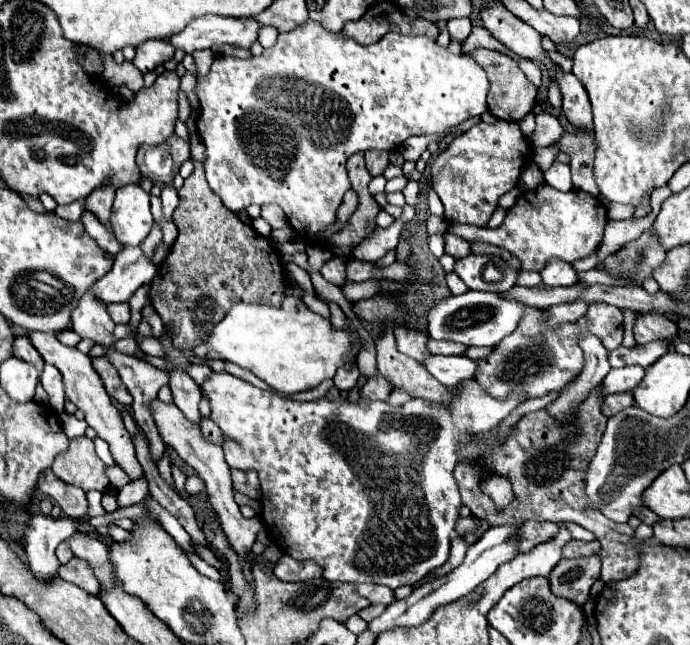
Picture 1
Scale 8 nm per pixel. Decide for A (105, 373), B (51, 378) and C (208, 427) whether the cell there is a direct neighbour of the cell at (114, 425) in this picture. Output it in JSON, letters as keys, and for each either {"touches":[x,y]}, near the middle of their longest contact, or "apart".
{"A":{"touches":[103,385]},"B":{"touches":[60,375]},"C":"apart"}

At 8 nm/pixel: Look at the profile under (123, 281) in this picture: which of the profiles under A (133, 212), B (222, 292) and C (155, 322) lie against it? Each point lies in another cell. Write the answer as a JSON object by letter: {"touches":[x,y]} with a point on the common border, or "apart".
{"A":{"touches":[130,245]},"B":{"touches":[155,276]},"C":"apart"}

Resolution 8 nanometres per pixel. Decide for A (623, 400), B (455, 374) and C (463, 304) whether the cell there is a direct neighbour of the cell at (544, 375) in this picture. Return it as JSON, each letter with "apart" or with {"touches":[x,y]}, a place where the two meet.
{"A":"apart","B":{"touches":[476,369]},"C":{"touches":[514,330]}}

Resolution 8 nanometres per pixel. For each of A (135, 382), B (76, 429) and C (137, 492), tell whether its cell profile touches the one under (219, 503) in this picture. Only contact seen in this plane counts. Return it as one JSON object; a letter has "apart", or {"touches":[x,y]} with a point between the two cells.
{"A":{"touches":[155,423]},"B":"apart","C":"apart"}

